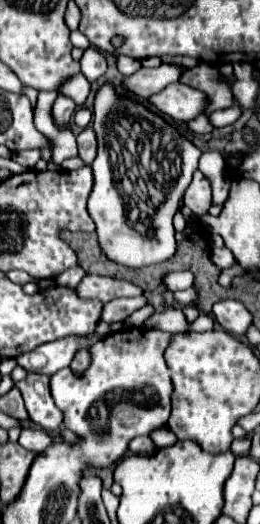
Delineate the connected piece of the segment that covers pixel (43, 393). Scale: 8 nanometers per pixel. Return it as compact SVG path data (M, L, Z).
M30 372L24 380L20 380L16 386L22 390L26 410L34 424L42 426L44 430L58 430L62 424L62 414L56 408L50 390L48 390L48 376Z

